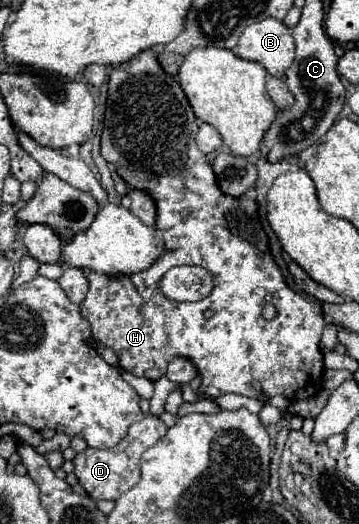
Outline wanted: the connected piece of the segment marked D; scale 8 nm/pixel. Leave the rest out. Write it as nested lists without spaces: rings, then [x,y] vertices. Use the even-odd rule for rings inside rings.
[[[146,415],[142,421],[134,423],[128,431],[128,437],[122,439],[116,447],[112,449],[92,449],[88,447],[84,453],[76,455],[74,465],[76,465],[76,477],[80,485],[86,489],[86,493],[94,499],[118,499],[126,489],[134,487],[140,481],[140,457],[142,453],[152,447],[158,439],[166,435],[166,425],[156,417],[156,415]]]

